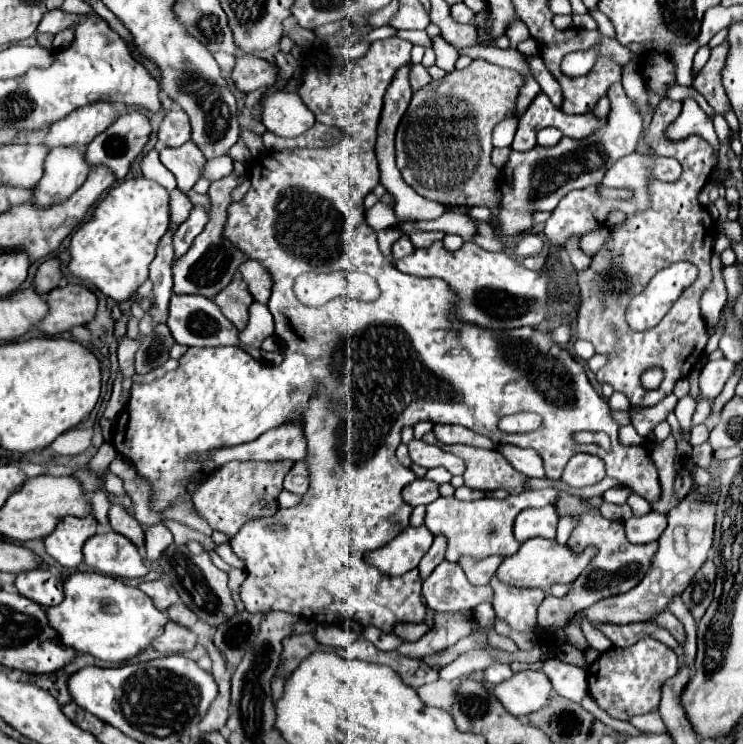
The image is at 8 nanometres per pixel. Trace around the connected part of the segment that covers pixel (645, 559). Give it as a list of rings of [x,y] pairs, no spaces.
[[[558,491],[556,511],[560,517],[562,515],[578,515],[580,517],[580,525],[572,531],[568,545],[576,553],[580,553],[588,545],[594,545],[594,547],[598,547],[598,553],[590,561],[590,565],[582,571],[578,581],[574,581],[572,591],[566,597],[558,599],[558,597],[548,595],[546,601],[542,601],[542,605],[538,607],[538,625],[544,629],[550,629],[550,631],[566,627],[570,623],[570,617],[574,617],[574,613],[578,613],[578,609],[588,609],[590,605],[594,605],[594,601],[614,597],[614,595],[626,593],[632,587],[636,587],[642,581],[642,577],[646,575],[646,571],[650,569],[652,557],[658,549],[656,541],[652,541],[650,545],[634,545],[634,543],[626,541],[624,521],[610,521],[610,519],[602,517],[600,511],[588,509],[584,505],[584,499],[568,495],[564,491]]]

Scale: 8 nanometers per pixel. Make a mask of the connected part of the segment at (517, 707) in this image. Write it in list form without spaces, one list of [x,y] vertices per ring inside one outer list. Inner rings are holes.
[[[528,669],[518,671],[508,681],[494,685],[492,693],[498,697],[498,701],[510,715],[522,717],[542,709],[548,703],[552,695],[552,685],[542,671]]]

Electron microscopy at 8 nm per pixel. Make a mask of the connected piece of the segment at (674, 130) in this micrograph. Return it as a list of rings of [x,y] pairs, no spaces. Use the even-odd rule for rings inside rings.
[[[688,97],[688,99],[684,99],[684,107],[682,107],[680,117],[666,129],[666,135],[672,141],[678,141],[678,139],[684,139],[684,137],[688,137],[692,133],[702,135],[712,145],[712,149],[718,153],[720,141],[716,137],[712,119],[700,109],[700,105],[696,103],[694,97]]]

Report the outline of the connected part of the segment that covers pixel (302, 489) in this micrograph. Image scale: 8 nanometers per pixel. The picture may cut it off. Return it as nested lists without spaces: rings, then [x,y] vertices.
[[[306,459],[298,461],[286,475],[284,479],[284,489],[286,491],[292,491],[292,493],[298,493],[298,495],[304,495],[308,491],[308,463]]]

